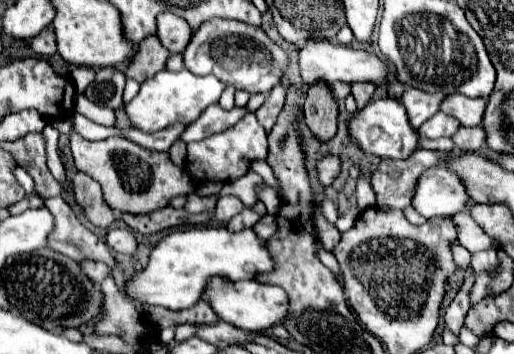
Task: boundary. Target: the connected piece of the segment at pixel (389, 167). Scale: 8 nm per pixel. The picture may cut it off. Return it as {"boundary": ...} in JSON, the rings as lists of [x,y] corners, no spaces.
{"boundary":[[[414,150],[410,158],[404,160],[382,160],[370,178],[376,196],[376,208],[382,212],[404,210],[410,204],[414,178],[430,166],[438,166],[452,152],[432,152]]]}

